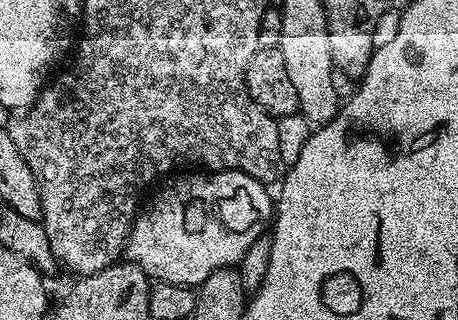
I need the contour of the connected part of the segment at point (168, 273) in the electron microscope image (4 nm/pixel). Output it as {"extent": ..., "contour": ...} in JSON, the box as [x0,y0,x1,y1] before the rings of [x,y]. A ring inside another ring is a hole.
{"extent":[126,169,274,287],"contour":[[[237,169],[189,173],[192,173],[189,177],[180,177],[173,185],[166,186],[160,197],[153,199],[152,206],[148,210],[145,208],[133,221],[128,233],[126,257],[150,279],[199,287],[219,269],[239,266],[246,251],[250,251],[257,239],[265,236],[274,221],[274,197],[268,194],[269,186],[265,182],[256,181]]]}

